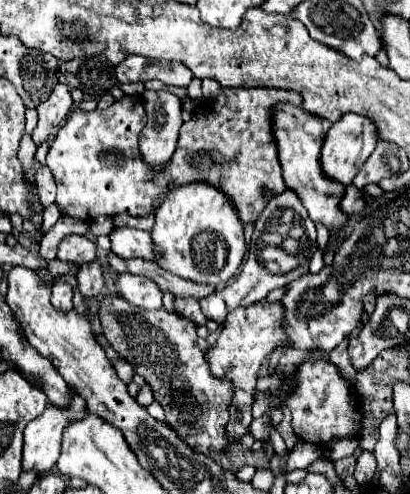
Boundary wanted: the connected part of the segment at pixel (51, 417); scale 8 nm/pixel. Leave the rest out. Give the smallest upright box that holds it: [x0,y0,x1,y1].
[23,391,87,475]

